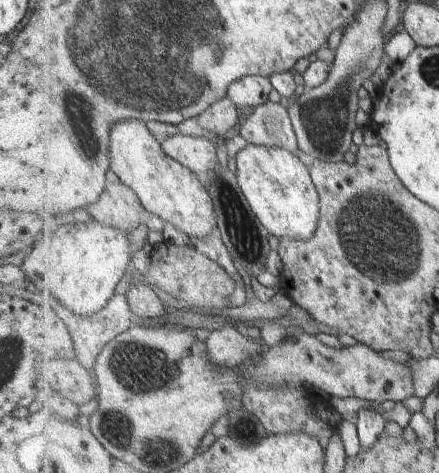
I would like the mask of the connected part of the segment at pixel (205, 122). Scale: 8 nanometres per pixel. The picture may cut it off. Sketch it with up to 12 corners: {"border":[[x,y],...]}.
{"border":[[225,96],[201,113],[220,136],[240,123],[240,109]]}

